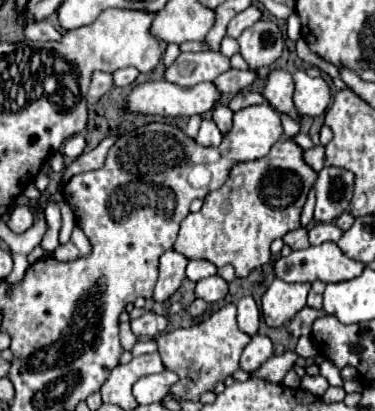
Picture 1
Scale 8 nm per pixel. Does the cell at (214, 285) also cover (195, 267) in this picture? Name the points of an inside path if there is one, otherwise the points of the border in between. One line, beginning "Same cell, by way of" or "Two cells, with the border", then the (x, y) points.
Two cells, with the border (197, 283), (199, 282), (199, 280), (202, 280), (203, 278), (208, 278), (209, 276), (216, 275)

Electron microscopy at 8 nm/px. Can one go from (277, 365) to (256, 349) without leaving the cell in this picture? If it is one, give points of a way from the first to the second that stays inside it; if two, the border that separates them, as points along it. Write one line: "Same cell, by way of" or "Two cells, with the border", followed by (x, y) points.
Two cells, with the border (240, 367), (247, 372), (254, 372), (265, 360), (274, 355)

